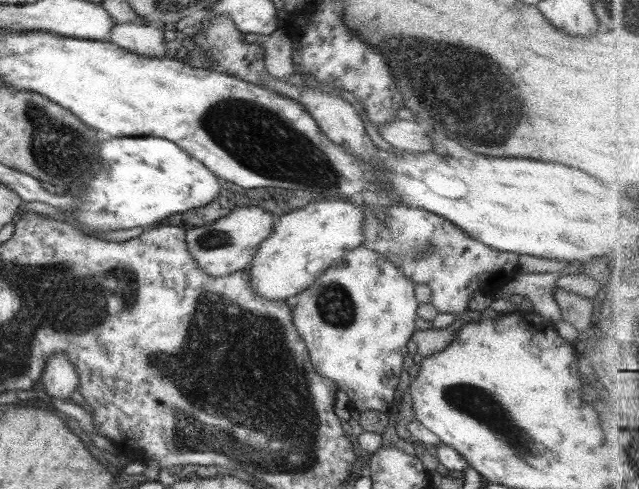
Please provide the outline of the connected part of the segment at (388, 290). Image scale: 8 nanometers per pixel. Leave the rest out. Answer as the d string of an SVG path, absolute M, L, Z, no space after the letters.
M359 246L353 250L348 250L345 254L335 259L335 262L327 267L327 270L324 270L311 286L308 286L303 292L297 294L297 303L291 307L292 321L299 331L300 337L303 338L306 344L311 364L316 370L315 373L330 378L335 382L338 390L345 392L350 409L357 410L357 412L361 412L362 410L374 410L386 413L389 401L395 396L397 382L399 382L399 374L401 374L402 371L401 362L403 362L403 358L408 356L411 352L410 340L415 330L413 322L415 322L415 310L417 310L418 303L413 295L413 285L414 282L409 280L409 278L401 272L400 268L397 268L391 261L388 261L381 253L376 253L368 248Z

